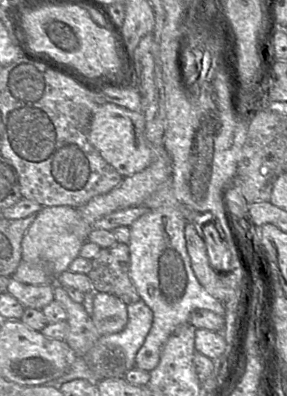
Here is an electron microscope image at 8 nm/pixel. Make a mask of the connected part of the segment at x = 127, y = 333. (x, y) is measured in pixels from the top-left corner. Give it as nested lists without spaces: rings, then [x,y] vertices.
[[[143,300],[127,305],[128,322],[123,330],[102,336],[100,343],[118,348],[128,359],[128,368],[135,366],[136,353],[143,346],[153,324],[153,312]]]

